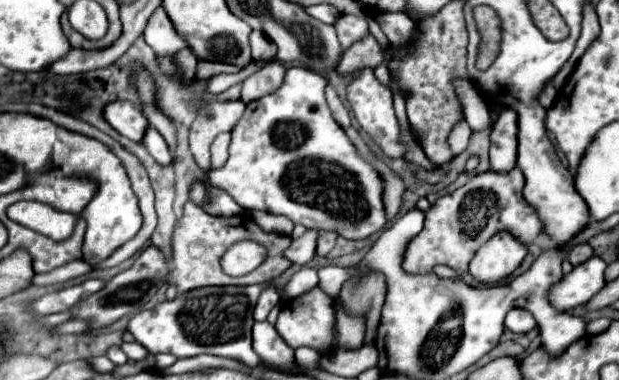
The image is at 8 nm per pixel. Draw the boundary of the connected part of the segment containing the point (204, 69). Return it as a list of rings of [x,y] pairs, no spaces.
[[[199,59],[197,61],[197,79],[209,79],[213,75],[219,75],[219,73],[237,73],[239,69],[235,65],[227,65],[227,63],[213,63],[213,61],[203,61]]]

